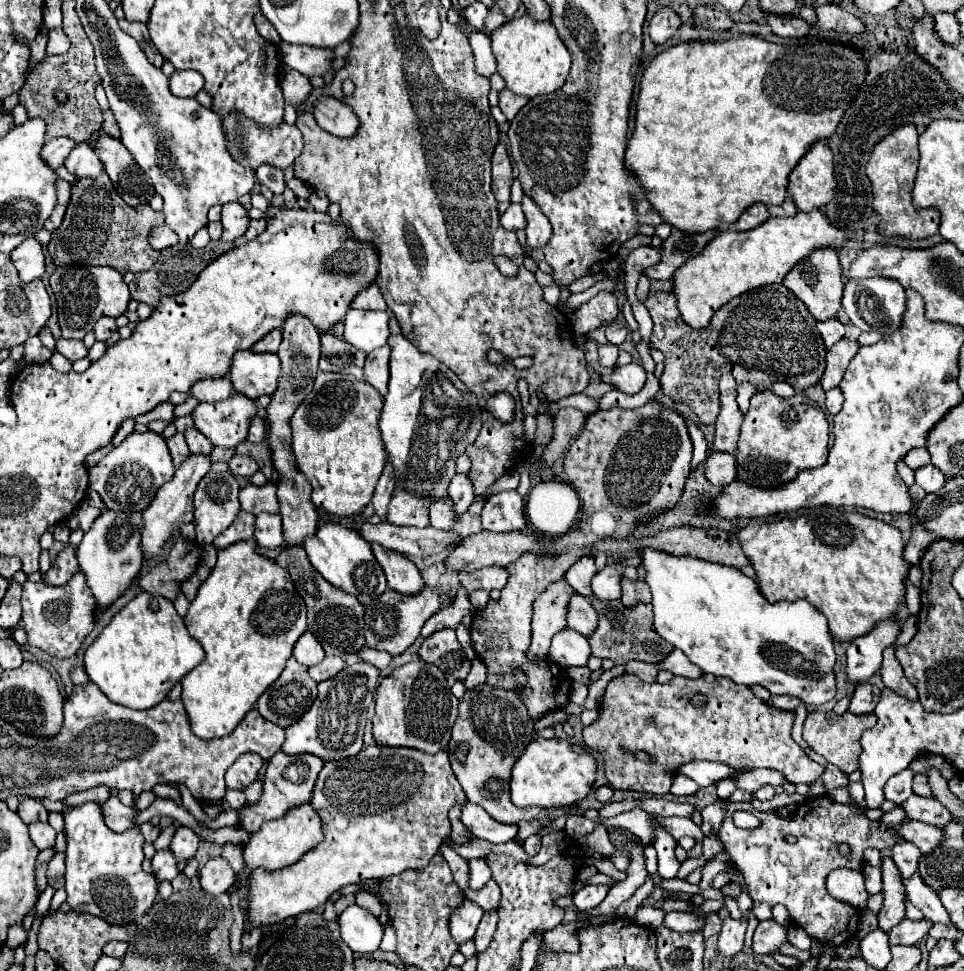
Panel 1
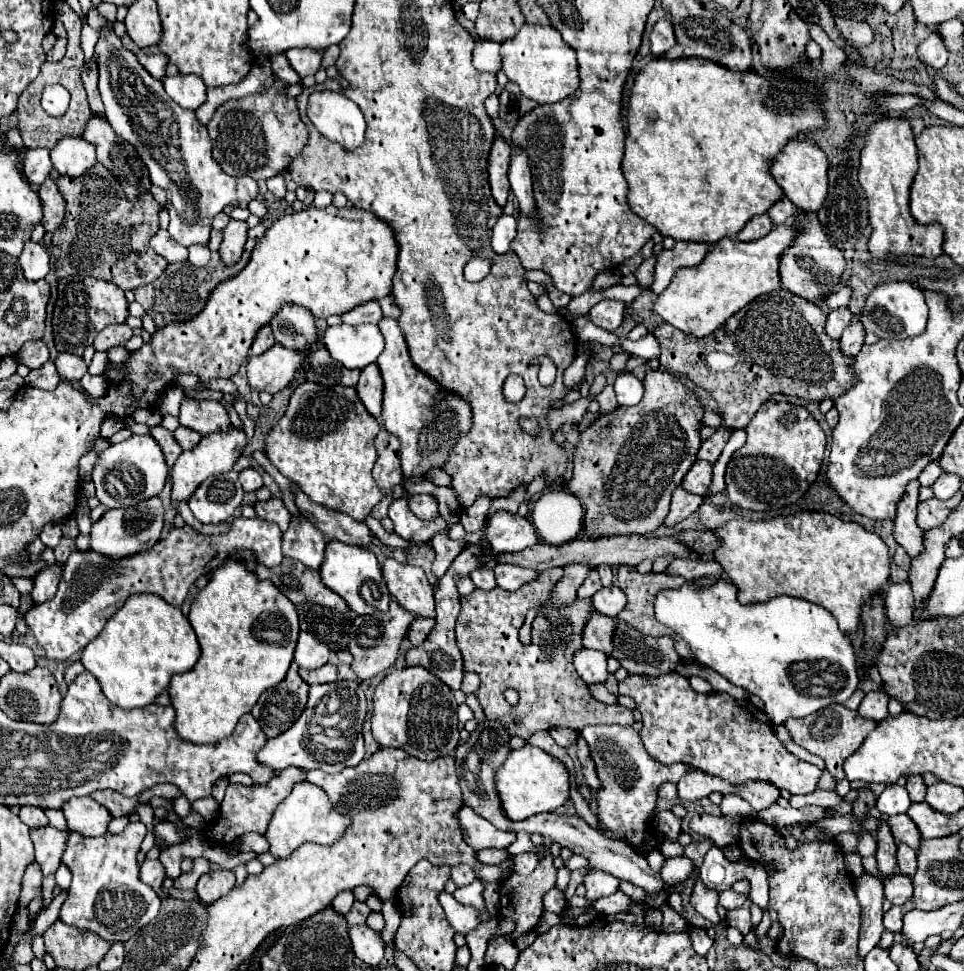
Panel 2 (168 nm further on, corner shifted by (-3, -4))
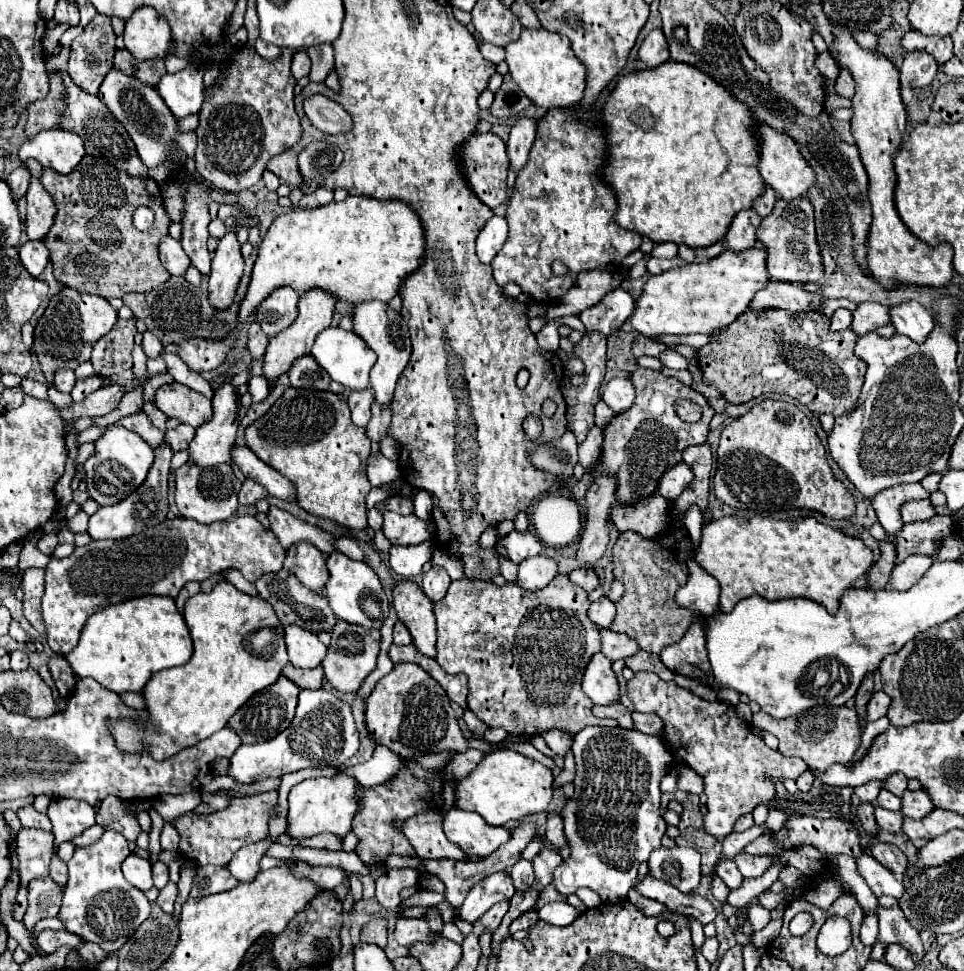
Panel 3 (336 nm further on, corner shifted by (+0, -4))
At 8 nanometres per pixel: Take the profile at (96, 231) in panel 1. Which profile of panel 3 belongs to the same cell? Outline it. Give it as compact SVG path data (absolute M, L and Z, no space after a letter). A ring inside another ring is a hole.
M87 154L79 168L67 176L43 168L41 184L57 206L55 224L43 242L51 250L53 274L59 282L79 292L123 298L129 292L151 292L169 280L169 272L159 262L159 244L169 234L171 218L165 212L161 188L155 180L127 176L113 164ZM139 206L153 210L153 232L141 232L133 226L133 212Z

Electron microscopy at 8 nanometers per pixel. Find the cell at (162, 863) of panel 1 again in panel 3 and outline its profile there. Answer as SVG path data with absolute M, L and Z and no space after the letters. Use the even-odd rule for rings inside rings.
M135 854L127 856L125 862L121 864L123 876L127 882L131 882L135 888L139 890L149 890L153 886L153 878L151 878L151 862L145 858L139 858Z

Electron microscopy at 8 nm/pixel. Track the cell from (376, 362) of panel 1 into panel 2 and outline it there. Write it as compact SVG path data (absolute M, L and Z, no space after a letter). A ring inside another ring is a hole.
M370 364L360 372L360 380L358 380L358 396L362 398L364 406L368 408L368 412L372 416L380 416L382 412L382 374L376 368L378 364Z

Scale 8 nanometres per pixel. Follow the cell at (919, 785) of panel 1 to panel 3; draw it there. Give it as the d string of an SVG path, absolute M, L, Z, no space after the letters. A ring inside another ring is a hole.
M891 774L883 782L883 788L889 790L889 792L893 792L895 796L903 796L903 792L907 790L907 778L903 774Z

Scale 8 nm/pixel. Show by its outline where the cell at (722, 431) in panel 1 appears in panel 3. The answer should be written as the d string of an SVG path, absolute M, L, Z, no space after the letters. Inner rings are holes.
M699 444L699 446L685 448L683 462L693 470L695 476L693 476L693 482L687 486L687 490L671 504L667 530L655 538L645 538L629 530L629 532L623 532L613 546L613 564L615 564L613 574L615 578L623 580L625 594L623 594L623 600L615 604L617 614L611 624L611 630L627 634L629 638L635 638L641 650L651 654L659 654L663 648L679 642L691 624L691 612L675 602L675 592L689 578L687 560L691 552L697 548L689 538L689 532L683 524L683 516L691 506L697 506L703 512L703 524L709 522L709 518L705 516L705 510L707 510L707 498L709 498L709 474L713 464L711 446Z

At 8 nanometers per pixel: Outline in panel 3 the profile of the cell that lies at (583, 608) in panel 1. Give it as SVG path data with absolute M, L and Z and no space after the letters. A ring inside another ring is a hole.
M601 630L601 642L603 642L603 654L607 658L615 660L625 660L629 656L635 656L635 652L639 650L639 644L635 640L631 640L625 634L613 632L613 630Z

